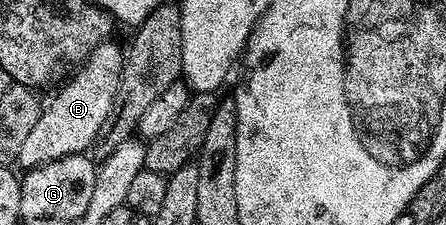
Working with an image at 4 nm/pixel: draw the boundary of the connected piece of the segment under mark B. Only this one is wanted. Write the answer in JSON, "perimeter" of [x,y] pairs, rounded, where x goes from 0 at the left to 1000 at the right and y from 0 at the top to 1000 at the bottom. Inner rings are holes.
{"perimeter":[[[229,187],[209,213],[200,253],[170,307],[173,329],[112,436],[110,462],[105,444],[94,476],[78,560],[61,596],[61,618],[52,627],[52,649],[43,662],[36,724],[49,729],[49,751],[63,756],[123,720],[132,702],[197,680],[215,644],[217,600],[222,578],[231,578],[231,538],[240,529],[240,507],[249,507],[249,471],[258,453],[258,418],[267,400],[267,347],[278,289],[280,240],[274,200]]]}

